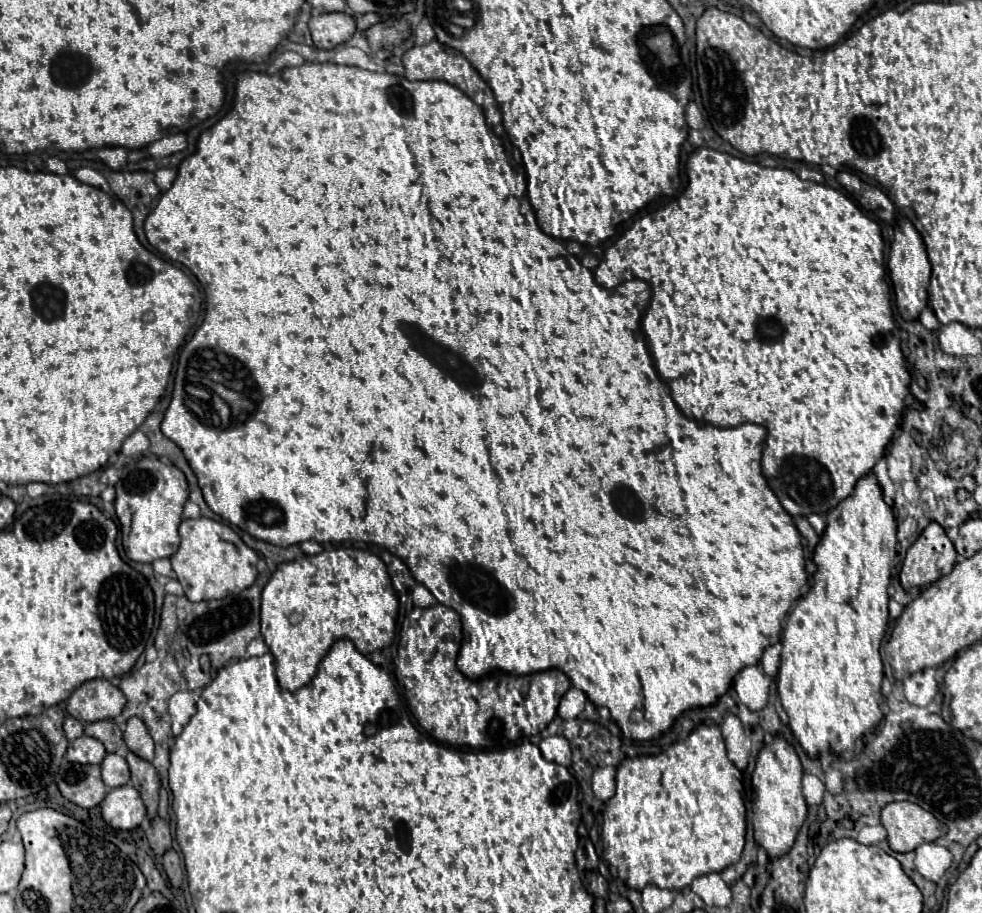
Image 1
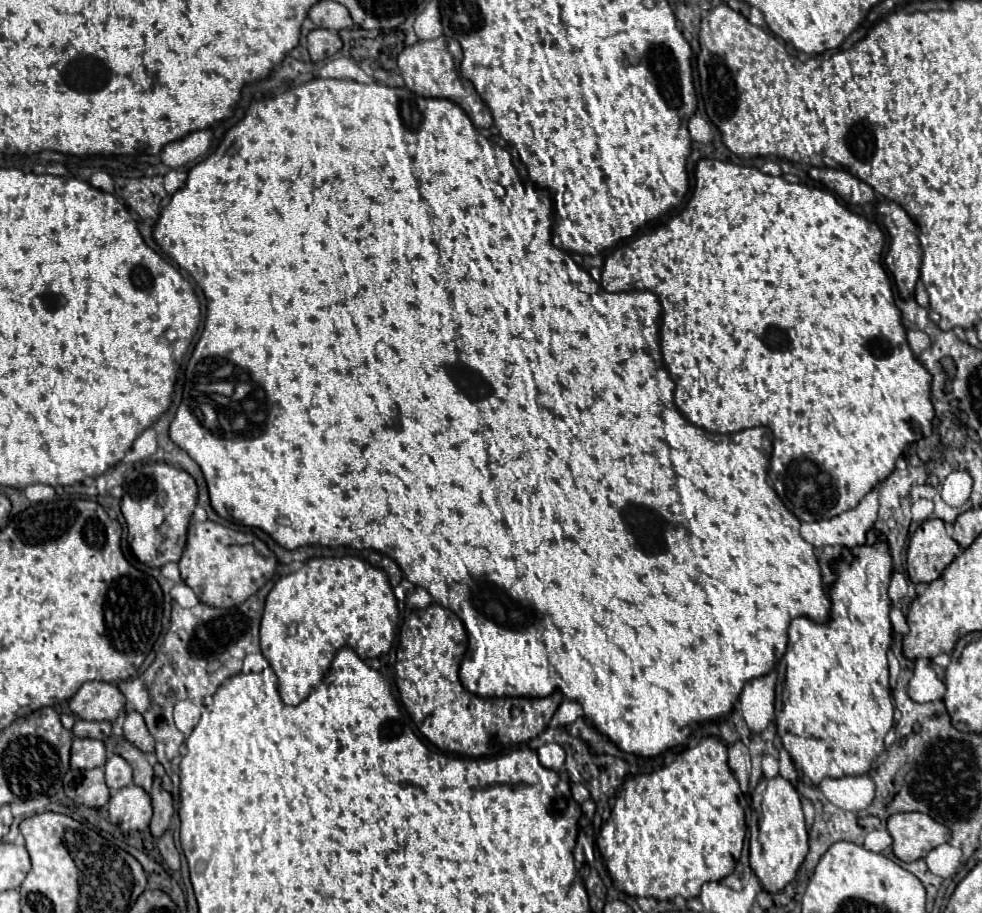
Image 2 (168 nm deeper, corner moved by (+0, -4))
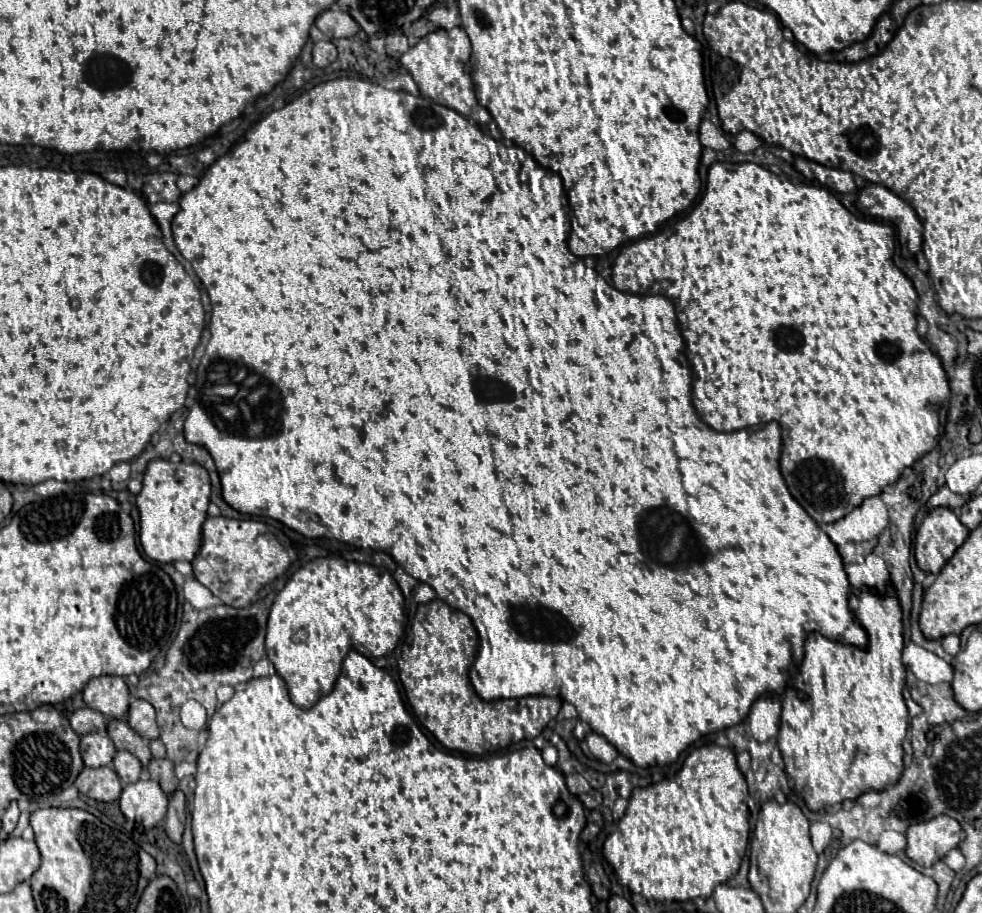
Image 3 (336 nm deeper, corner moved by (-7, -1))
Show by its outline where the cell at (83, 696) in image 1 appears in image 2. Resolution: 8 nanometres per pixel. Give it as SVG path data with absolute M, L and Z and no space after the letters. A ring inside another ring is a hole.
M85 682L69 702L75 716L81 720L109 720L113 722L125 706L125 696L115 684Z

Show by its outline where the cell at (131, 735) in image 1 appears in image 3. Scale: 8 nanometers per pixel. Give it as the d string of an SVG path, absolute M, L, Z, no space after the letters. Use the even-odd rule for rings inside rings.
M134 699L130 703L130 719L128 725L146 739L158 739L158 725L156 725L156 711L144 699Z

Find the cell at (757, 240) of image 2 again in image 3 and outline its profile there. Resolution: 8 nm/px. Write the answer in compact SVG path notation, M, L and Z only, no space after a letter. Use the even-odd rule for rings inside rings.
M714 163L708 171L708 183L706 183L706 191L700 199L700 203L692 209L690 215L686 215L682 221L678 221L672 231L660 231L656 235L648 235L644 237L642 241L638 241L636 247L628 245L626 247L628 253L634 251L636 257L638 257L638 279L640 279L640 287L642 287L642 293L650 293L650 295L664 295L668 297L674 307L676 307L676 315L678 315L678 321L680 321L680 331L682 331L682 337L686 341L686 357L688 357L689 363L692 368L692 373L698 374L693 375L696 379L692 379L692 387L694 387L694 395L692 395L692 403L698 411L698 415L702 417L704 423L708 423L712 429L716 431L736 431L736 429L746 429L746 427L752 427L752 425L760 425L760 423L768 423L768 421L778 421L784 429L790 429L790 431L784 431L786 435L782 435L782 457L780 457L780 471L782 471L782 477L792 493L792 497L806 509L806 513L818 521L818 523L834 523L838 519L842 519L846 513L850 513L856 505L860 505L866 497L874 497L874 495L880 495L882 489L890 483L896 483L902 469L906 467L912 467L922 455L926 455L928 451L936 449L938 445L938 437L940 437L940 421L938 421L938 407L942 407L942 403L948 401L950 397L950 389L948 389L948 377L944 373L944 367L942 367L942 361L940 357L936 357L936 353L926 345L926 341L918 335L916 331L916 305L918 305L918 295L914 291L914 285L912 281L894 265L892 257L894 257L894 249L896 249L896 241L894 241L894 227L888 225L883 221L878 220L865 220L861 217L857 217L853 213L850 213L828 189L824 187L814 187L814 185L794 185L790 181L786 181L784 177L780 179L778 175L774 175L772 171L756 165L756 163Z

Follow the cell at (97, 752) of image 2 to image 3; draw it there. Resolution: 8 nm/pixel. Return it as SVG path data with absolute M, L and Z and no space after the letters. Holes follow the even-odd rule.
M88 733L80 739L80 753L86 767L102 767L112 763L116 755L116 747L112 745L108 735Z

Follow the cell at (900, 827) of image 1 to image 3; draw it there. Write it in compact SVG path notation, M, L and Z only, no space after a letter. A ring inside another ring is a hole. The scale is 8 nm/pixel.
M940 815L930 821L910 825L906 831L906 839L906 855L922 867L932 867L936 861L944 859L948 851L960 845L962 827L956 819Z

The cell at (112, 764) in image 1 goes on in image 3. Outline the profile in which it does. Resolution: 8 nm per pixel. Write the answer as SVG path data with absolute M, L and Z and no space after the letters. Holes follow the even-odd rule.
M118 751L116 757L114 757L114 761L112 761L112 767L118 773L122 785L138 781L140 773L142 773L142 765L140 765L138 757L132 755L132 753L128 753L128 751Z

